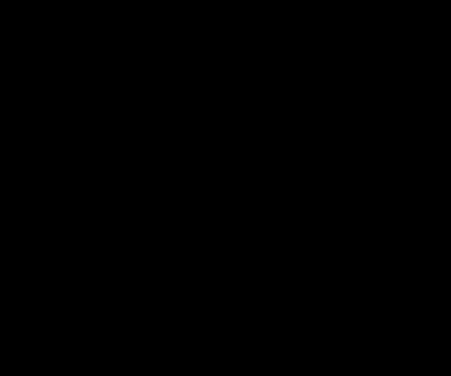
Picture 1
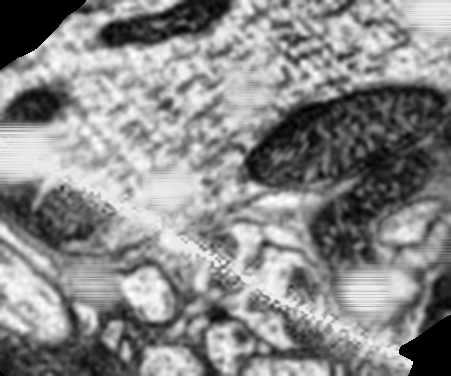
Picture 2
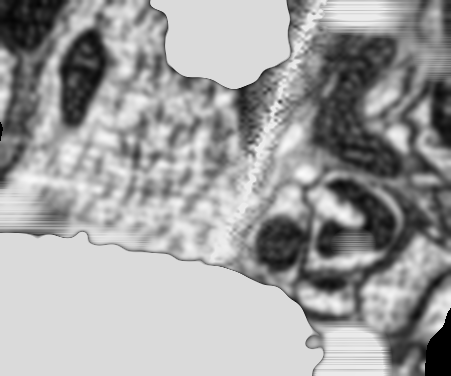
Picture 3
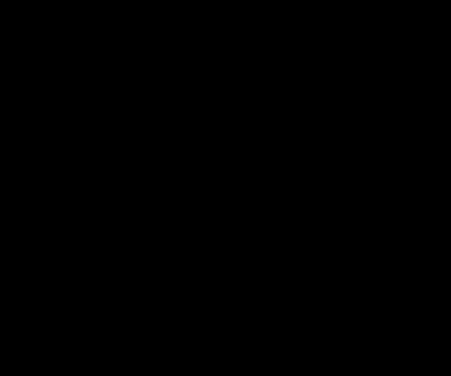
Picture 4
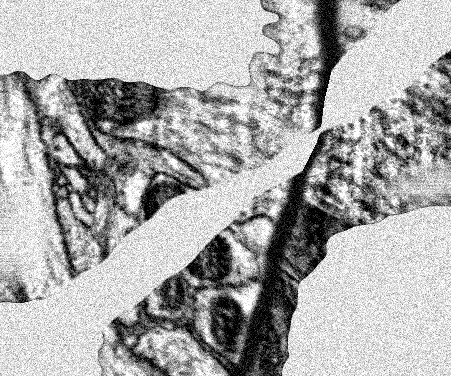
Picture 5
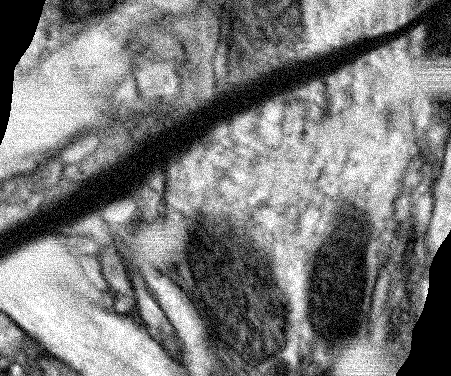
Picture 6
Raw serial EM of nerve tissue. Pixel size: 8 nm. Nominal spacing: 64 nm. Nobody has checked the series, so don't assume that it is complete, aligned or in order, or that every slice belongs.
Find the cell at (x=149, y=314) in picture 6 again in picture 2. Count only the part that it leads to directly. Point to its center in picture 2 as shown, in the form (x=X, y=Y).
(x=88, y=315)

